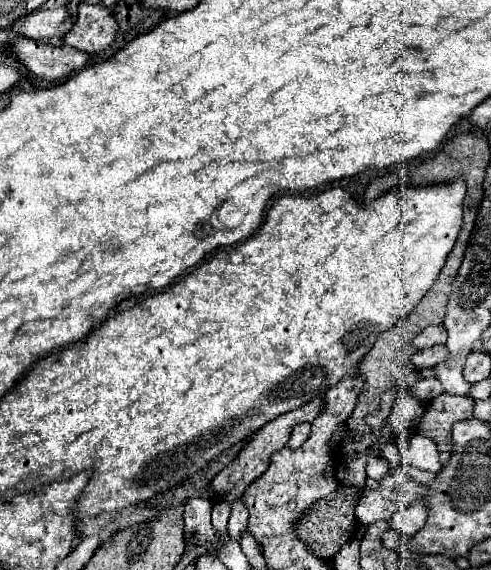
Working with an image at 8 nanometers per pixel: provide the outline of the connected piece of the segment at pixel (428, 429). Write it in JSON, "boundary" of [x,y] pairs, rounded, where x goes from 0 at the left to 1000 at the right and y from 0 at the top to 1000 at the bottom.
{"boundary":[[[896,689],[868,714],[859,742],[851,749],[851,763],[872,767],[892,781],[900,816],[908,816],[908,809],[921,798],[916,774],[921,746],[941,735],[961,735],[961,714],[965,714],[961,696],[933,696],[912,689]]]}

